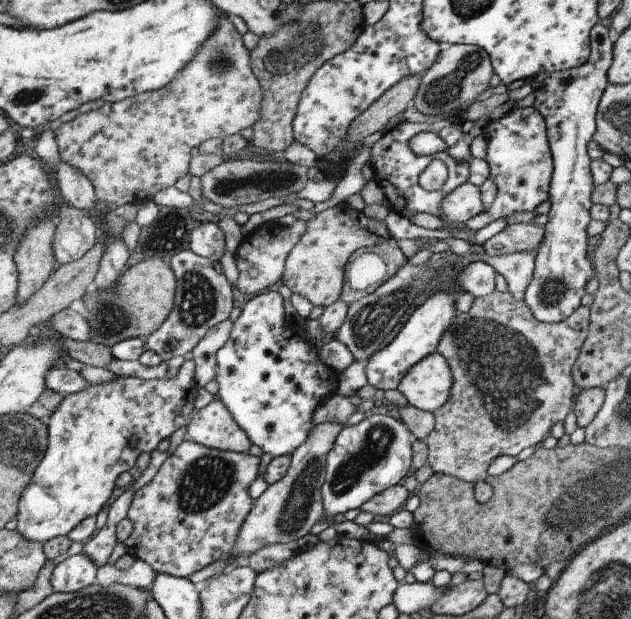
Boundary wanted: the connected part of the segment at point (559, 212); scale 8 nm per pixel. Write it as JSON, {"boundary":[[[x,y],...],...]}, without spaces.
{"boundary":[[[599,21],[589,30],[590,52],[587,59],[574,68],[541,72],[526,81],[534,95],[532,106],[543,116],[546,125],[548,146],[552,155],[552,174],[548,185],[547,222],[544,224],[544,234],[534,255],[534,268],[525,288],[522,300],[529,308],[532,316],[540,322],[548,324],[559,323],[567,319],[580,306],[579,300],[584,295],[585,283],[594,277],[594,269],[588,261],[587,233],[585,227],[591,219],[589,199],[592,183],[590,172],[590,157],[586,145],[592,139],[594,132],[594,117],[601,94],[608,84],[606,71],[612,60],[612,43],[609,40],[609,30]]]}

